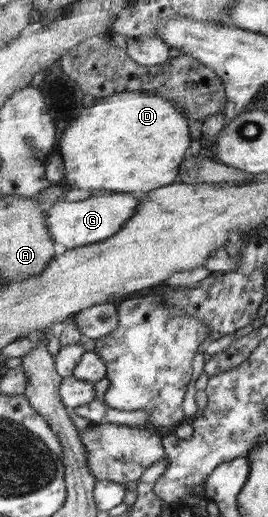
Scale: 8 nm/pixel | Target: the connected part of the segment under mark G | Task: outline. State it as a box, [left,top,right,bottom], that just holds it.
[47,192,142,250]

